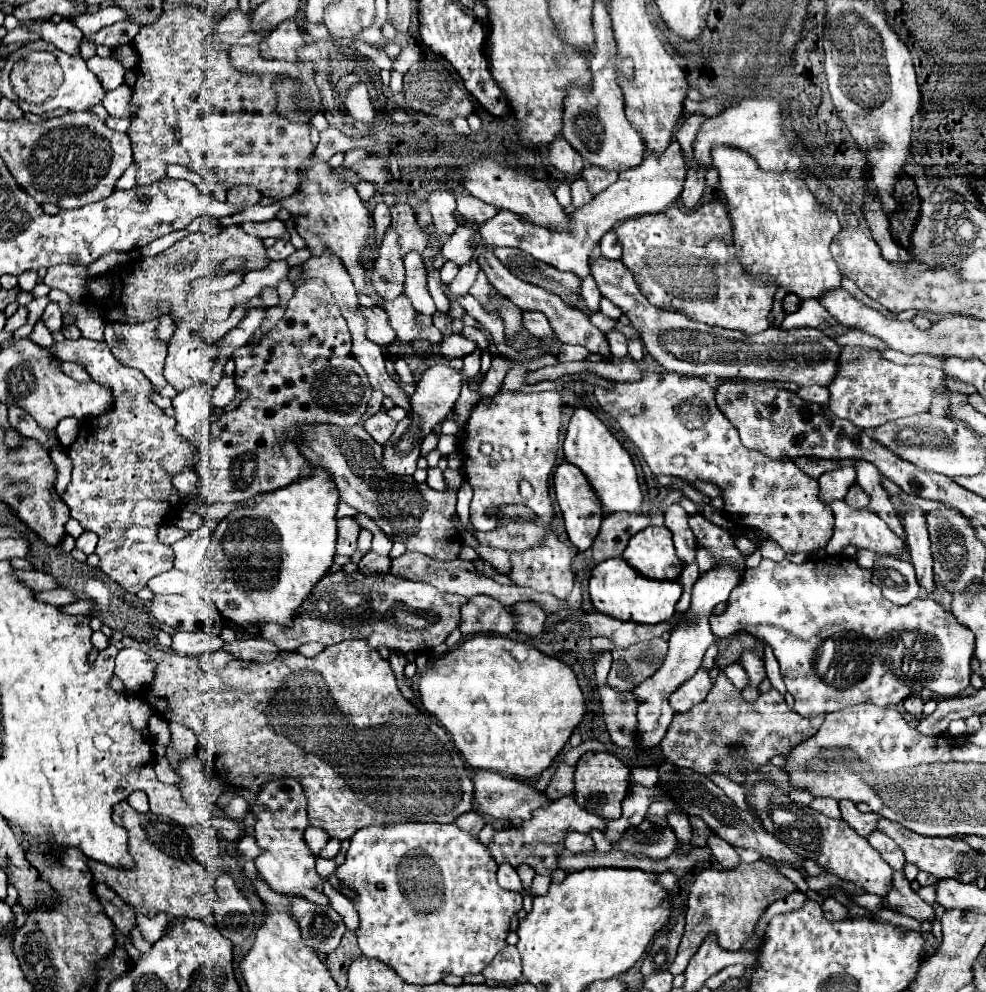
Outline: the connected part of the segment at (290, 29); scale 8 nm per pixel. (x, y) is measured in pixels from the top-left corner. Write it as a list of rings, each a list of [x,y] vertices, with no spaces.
[[[286,20],[280,26],[276,26],[274,30],[270,30],[270,34],[260,42],[260,50],[262,54],[266,54],[266,58],[284,58],[284,60],[296,60],[296,50],[304,44],[302,34],[296,26],[294,20]]]

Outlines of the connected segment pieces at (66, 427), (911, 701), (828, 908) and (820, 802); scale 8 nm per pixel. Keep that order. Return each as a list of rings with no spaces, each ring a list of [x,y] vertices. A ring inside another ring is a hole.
[[[64,418],[58,428],[56,428],[56,434],[58,434],[58,440],[62,444],[62,448],[68,448],[74,438],[78,436],[78,430],[80,430],[80,420],[76,418]]]
[[[910,694],[910,696],[904,700],[904,708],[906,708],[906,712],[910,712],[912,716],[922,714],[922,706],[924,706],[924,702],[922,702],[922,698],[920,698],[918,694]]]
[[[826,898],[826,900],[822,902],[822,912],[824,912],[824,918],[826,918],[826,920],[832,920],[832,922],[842,920],[842,918],[848,918],[846,906],[840,904],[840,902],[836,902],[834,898]]]
[[[814,798],[810,802],[810,808],[830,816],[830,818],[840,818],[840,810],[838,810],[838,802],[834,798]]]

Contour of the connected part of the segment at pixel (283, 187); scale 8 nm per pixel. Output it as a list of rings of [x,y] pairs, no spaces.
[[[164,2],[164,10],[162,14],[148,26],[142,26],[142,30],[136,34],[134,38],[134,48],[138,52],[138,66],[136,66],[136,88],[134,88],[134,96],[132,96],[132,126],[128,130],[128,136],[132,140],[132,150],[134,150],[134,160],[138,162],[138,180],[136,184],[150,184],[160,180],[162,176],[166,176],[166,166],[168,164],[182,164],[198,174],[206,174],[206,172],[216,172],[218,180],[224,182],[224,188],[230,190],[230,186],[238,186],[238,184],[250,184],[256,186],[264,196],[282,200],[288,194],[294,194],[294,186],[298,186],[298,176],[296,170],[298,166],[302,166],[302,162],[306,160],[308,154],[314,152],[314,144],[310,142],[310,124],[302,122],[302,120],[292,120],[288,116],[280,116],[278,112],[278,98],[276,98],[276,90],[274,84],[278,82],[278,74],[244,74],[238,72],[232,64],[230,64],[230,54],[228,50],[214,50],[212,46],[208,46],[208,38],[214,34],[214,26],[222,20],[224,16],[218,14],[216,18],[210,18],[204,10],[204,6],[190,6],[190,4],[168,4]]]

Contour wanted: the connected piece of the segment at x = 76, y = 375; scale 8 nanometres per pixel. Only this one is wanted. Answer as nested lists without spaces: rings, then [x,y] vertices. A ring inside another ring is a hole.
[[[64,362],[64,364],[62,364],[62,370],[64,370],[70,378],[74,378],[74,380],[78,380],[78,382],[90,382],[90,380],[92,380],[92,378],[90,378],[90,374],[86,372],[86,368],[84,368],[84,366],[80,366],[80,364]]]

